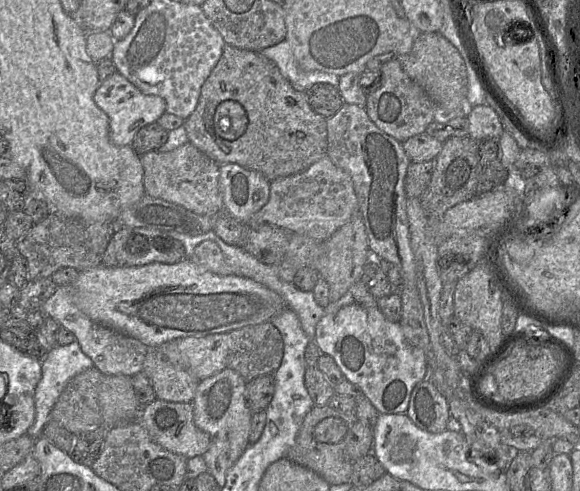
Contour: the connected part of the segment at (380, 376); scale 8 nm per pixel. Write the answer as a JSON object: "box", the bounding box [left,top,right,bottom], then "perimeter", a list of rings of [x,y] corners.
{"box":[314,305,428,414],"perimeter":[[[347,305],[335,313],[325,313],[316,325],[314,341],[322,354],[333,358],[343,376],[360,387],[379,413],[405,414],[412,389],[428,376],[428,360],[424,350],[410,346],[399,322],[389,321],[378,306]]]}

